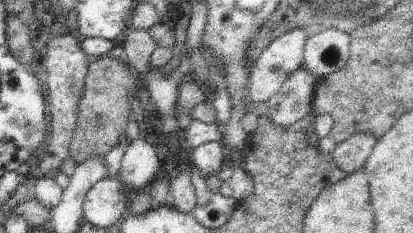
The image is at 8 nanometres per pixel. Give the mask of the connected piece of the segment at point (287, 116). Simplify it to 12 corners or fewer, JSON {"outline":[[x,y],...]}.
{"outline":[[304,67],[266,102],[266,118],[282,127],[303,120],[318,78]]}

